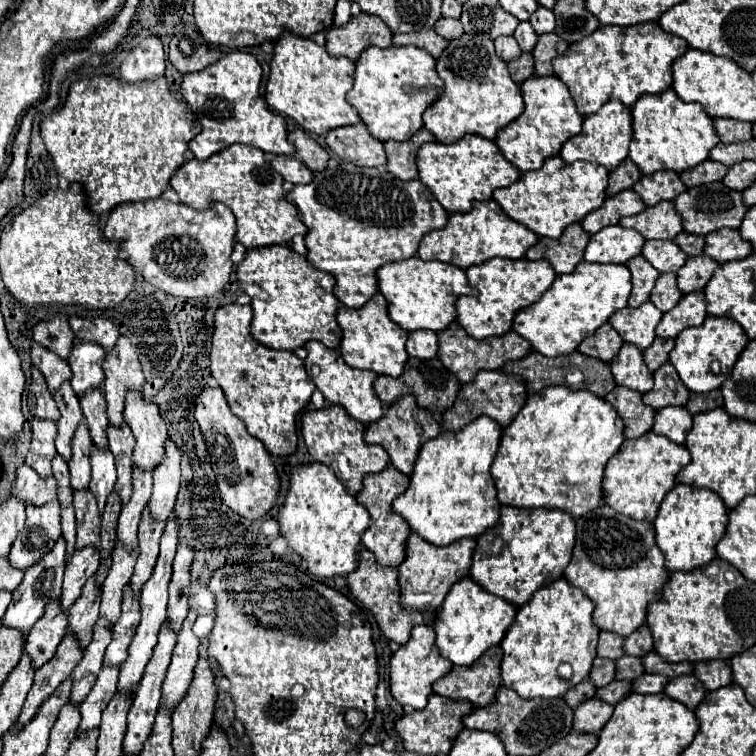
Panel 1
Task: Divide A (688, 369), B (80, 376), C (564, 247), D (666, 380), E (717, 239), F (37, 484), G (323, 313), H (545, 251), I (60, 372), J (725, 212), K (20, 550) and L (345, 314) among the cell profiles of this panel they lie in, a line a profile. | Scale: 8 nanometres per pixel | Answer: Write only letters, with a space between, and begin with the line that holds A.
A
B
C H
D
E
F
G
I
J
K
L

